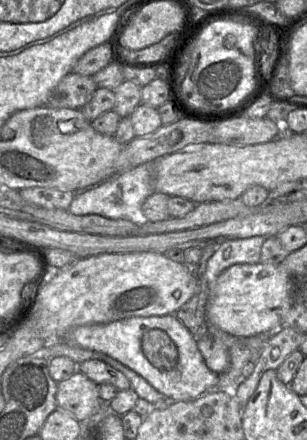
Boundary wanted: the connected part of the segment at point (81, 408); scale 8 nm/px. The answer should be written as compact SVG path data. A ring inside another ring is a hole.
M79 370L58 382L56 400L59 409L72 415L79 422L87 419L102 403L98 384Z

